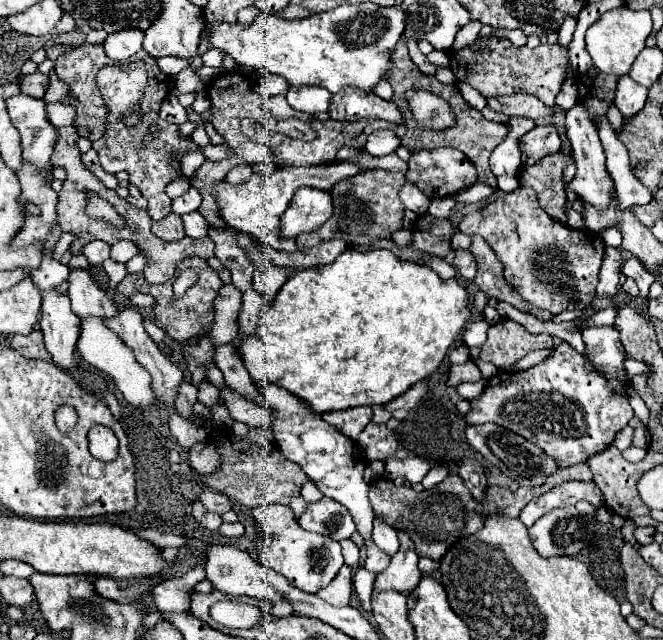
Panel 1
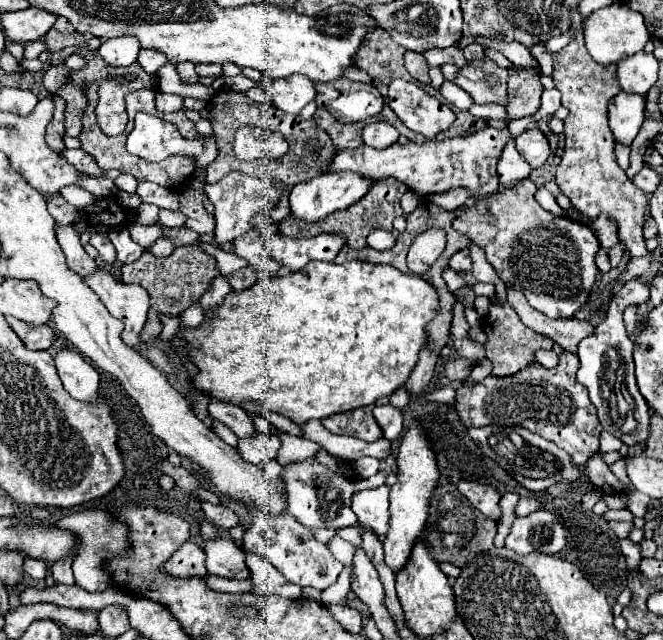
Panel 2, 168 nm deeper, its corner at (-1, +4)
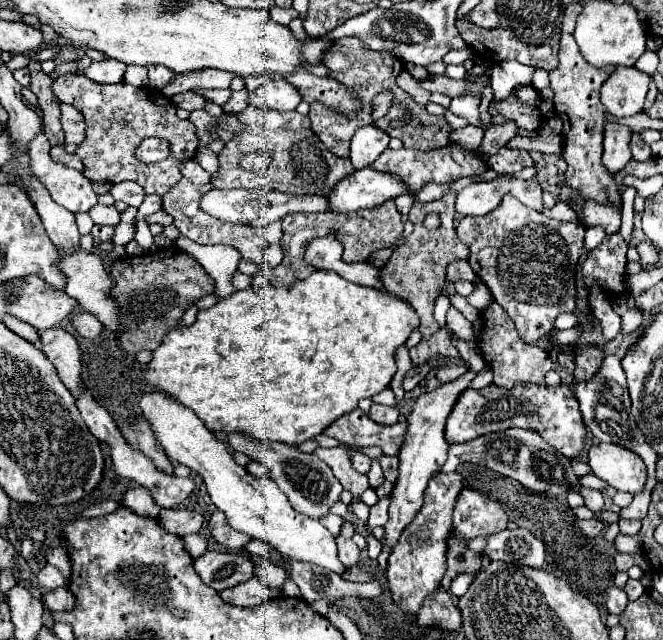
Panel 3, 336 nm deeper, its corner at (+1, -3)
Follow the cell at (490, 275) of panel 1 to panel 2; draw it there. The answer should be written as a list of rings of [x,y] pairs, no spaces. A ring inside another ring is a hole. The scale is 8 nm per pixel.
[[[508,292],[508,300],[510,300],[510,306],[518,312],[520,320],[528,328],[532,328],[532,330],[548,336],[564,352],[576,354],[580,340],[586,338],[586,336],[590,336],[594,332],[594,326],[588,324],[588,322],[584,322],[584,320],[578,320],[578,318],[550,320],[548,316],[542,316],[540,312],[534,312],[534,308],[530,308],[530,304],[526,304],[522,300],[520,292]]]

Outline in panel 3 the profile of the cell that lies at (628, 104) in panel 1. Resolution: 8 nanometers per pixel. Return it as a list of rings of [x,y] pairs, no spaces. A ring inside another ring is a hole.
[[[606,123],[604,131],[604,157],[602,163],[606,165],[608,171],[618,173],[630,159],[630,139],[632,139],[632,129],[622,123]]]

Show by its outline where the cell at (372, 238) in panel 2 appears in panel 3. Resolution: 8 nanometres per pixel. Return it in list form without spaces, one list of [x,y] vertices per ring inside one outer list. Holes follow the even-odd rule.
[[[384,247],[384,249],[376,251],[376,255],[370,255],[368,263],[374,265],[374,267],[382,267],[382,265],[390,259],[390,255],[392,255],[392,249],[390,249],[390,247]]]

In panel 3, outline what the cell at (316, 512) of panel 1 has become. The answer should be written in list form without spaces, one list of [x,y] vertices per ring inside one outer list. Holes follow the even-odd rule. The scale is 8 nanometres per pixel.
[[[238,431],[228,433],[228,443],[234,451],[246,453],[250,459],[260,461],[268,469],[270,479],[276,481],[276,485],[288,495],[294,511],[308,515],[312,519],[320,519],[330,513],[330,507],[334,503],[340,501],[340,493],[344,491],[344,487],[334,477],[332,469],[314,453],[302,453],[294,445],[286,443],[268,443],[262,439],[252,439],[252,435],[244,435]]]

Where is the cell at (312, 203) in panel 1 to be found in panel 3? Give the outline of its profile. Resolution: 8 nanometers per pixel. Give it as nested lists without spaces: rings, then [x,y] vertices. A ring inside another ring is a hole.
[[[370,167],[358,169],[336,183],[328,193],[328,211],[332,213],[352,213],[362,209],[372,209],[384,201],[408,193],[398,175],[380,173]]]

